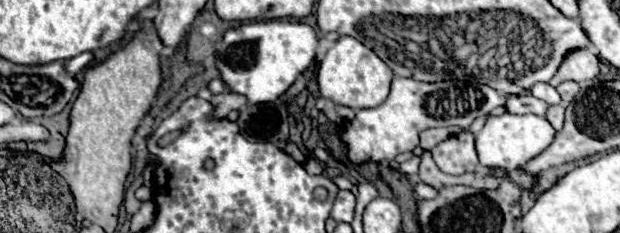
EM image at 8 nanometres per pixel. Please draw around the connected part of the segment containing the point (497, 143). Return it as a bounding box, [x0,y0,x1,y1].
[475,115,555,189]

